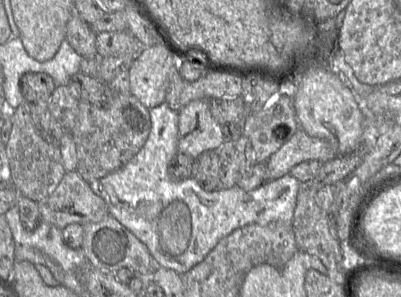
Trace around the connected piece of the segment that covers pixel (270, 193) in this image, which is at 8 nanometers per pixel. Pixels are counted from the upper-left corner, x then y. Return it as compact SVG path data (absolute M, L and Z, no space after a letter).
M163 102L162 104L149 109L149 114L151 120L150 133L145 144L142 146L139 152L125 166L123 166L119 170L116 170L100 179L96 179L95 181L90 181L88 183L92 191L105 201L109 211L109 215L117 219L124 227L131 231L142 243L146 245L157 266L171 269L177 272L178 274L182 275L189 271L191 268L193 268L195 265L203 261L207 254L218 244L218 242L222 238L226 237L238 228L250 224L266 226L269 223L277 221L292 224L293 214L296 207L297 194L301 183L291 174L288 173L282 176L281 178L272 181L266 181L262 185L251 191L245 191L236 185L229 189L219 188L215 191L208 192L202 189L198 182L191 177L184 180L174 180L170 177L168 173L168 166L171 160L178 153L178 111L171 109L166 102Z

